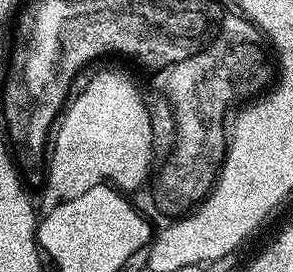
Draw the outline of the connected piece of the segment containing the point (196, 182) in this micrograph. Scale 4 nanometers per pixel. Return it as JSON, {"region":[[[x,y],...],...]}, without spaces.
{"region":[[[227,19],[223,39],[219,39],[219,43],[215,43],[207,55],[187,59],[187,63],[179,63],[179,67],[171,71],[171,83],[167,83],[167,87],[171,87],[171,119],[175,119],[175,127],[171,127],[171,131],[175,131],[175,139],[165,143],[167,155],[163,155],[162,165],[153,167],[153,182],[150,184],[155,207],[161,214],[168,215],[168,220],[190,215],[219,182],[219,171],[227,158],[227,147],[223,144],[227,136],[223,131],[223,107],[231,103],[227,95],[251,95],[251,91],[259,91],[263,83],[267,83],[267,63],[263,63],[263,55],[259,55],[259,47],[255,47],[251,27],[247,27],[247,23],[239,23],[239,19]]]}

